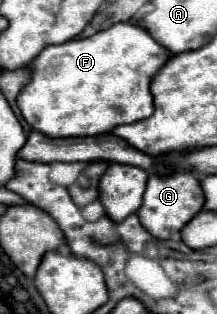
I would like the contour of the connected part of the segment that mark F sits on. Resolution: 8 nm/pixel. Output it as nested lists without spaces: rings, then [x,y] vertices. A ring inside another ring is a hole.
[[[117,23],[87,39],[45,47],[33,61],[31,81],[17,105],[27,123],[47,137],[111,133],[117,125],[151,117],[155,111],[151,81],[169,59],[169,49],[157,43],[139,23]]]

